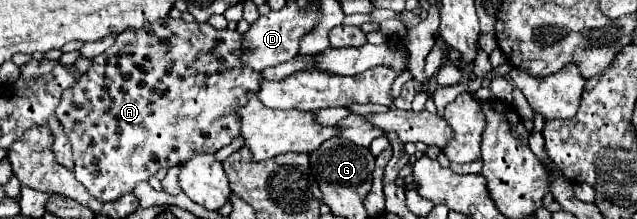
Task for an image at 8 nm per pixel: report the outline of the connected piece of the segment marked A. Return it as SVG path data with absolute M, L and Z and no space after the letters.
M162 18L158 22L148 22L146 26L138 28L138 30L124 30L118 34L116 44L106 50L104 54L100 54L98 58L92 60L92 66L88 72L84 72L78 82L70 88L62 92L62 102L56 108L58 120L62 122L62 128L66 130L66 136L70 138L72 144L72 152L74 152L74 176L78 178L78 182L82 182L86 186L86 190L96 196L102 198L104 202L112 202L118 200L122 194L132 192L134 186L142 180L148 180L150 176L154 176L160 168L172 168L178 162L182 162L184 158L190 158L190 154L194 152L218 152L222 146L230 144L234 138L240 136L240 116L238 116L238 108L242 108L248 102L248 92L258 92L260 84L262 84L262 74L250 68L244 68L244 64L240 62L240 56L246 52L246 48L242 46L242 34L238 30L216 30L210 24L198 24L198 22L184 22L184 20L172 20Z

